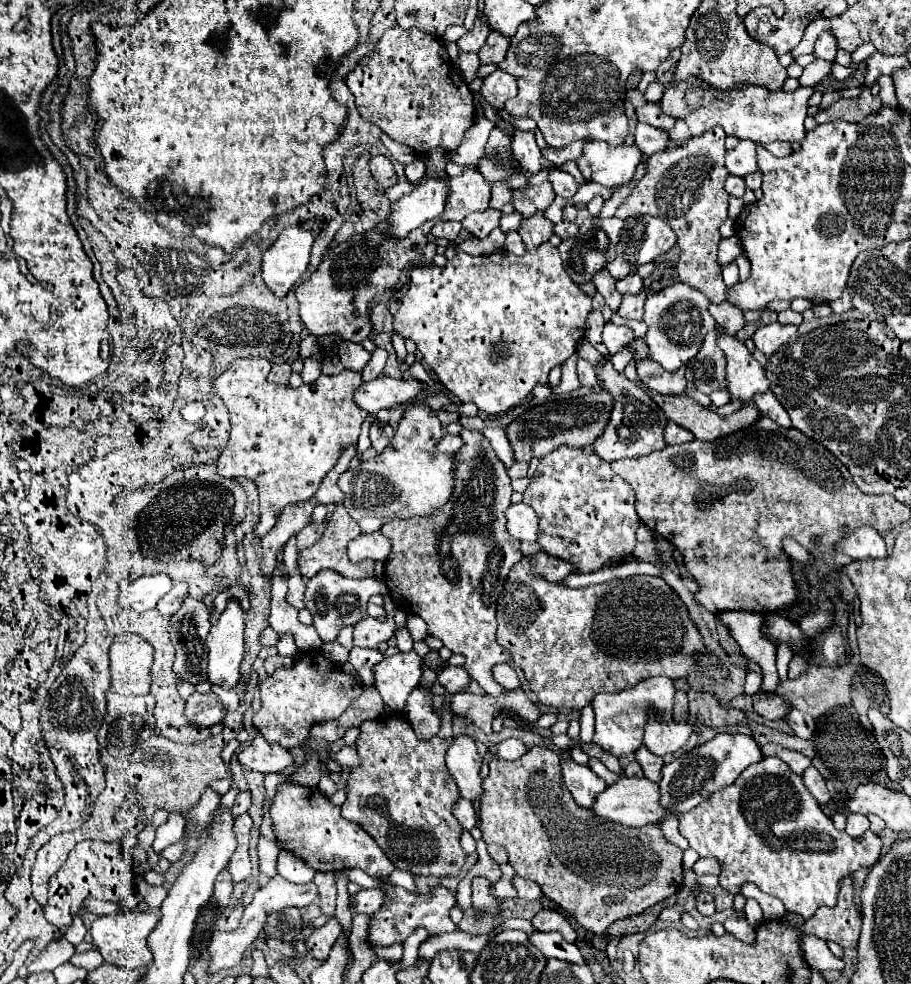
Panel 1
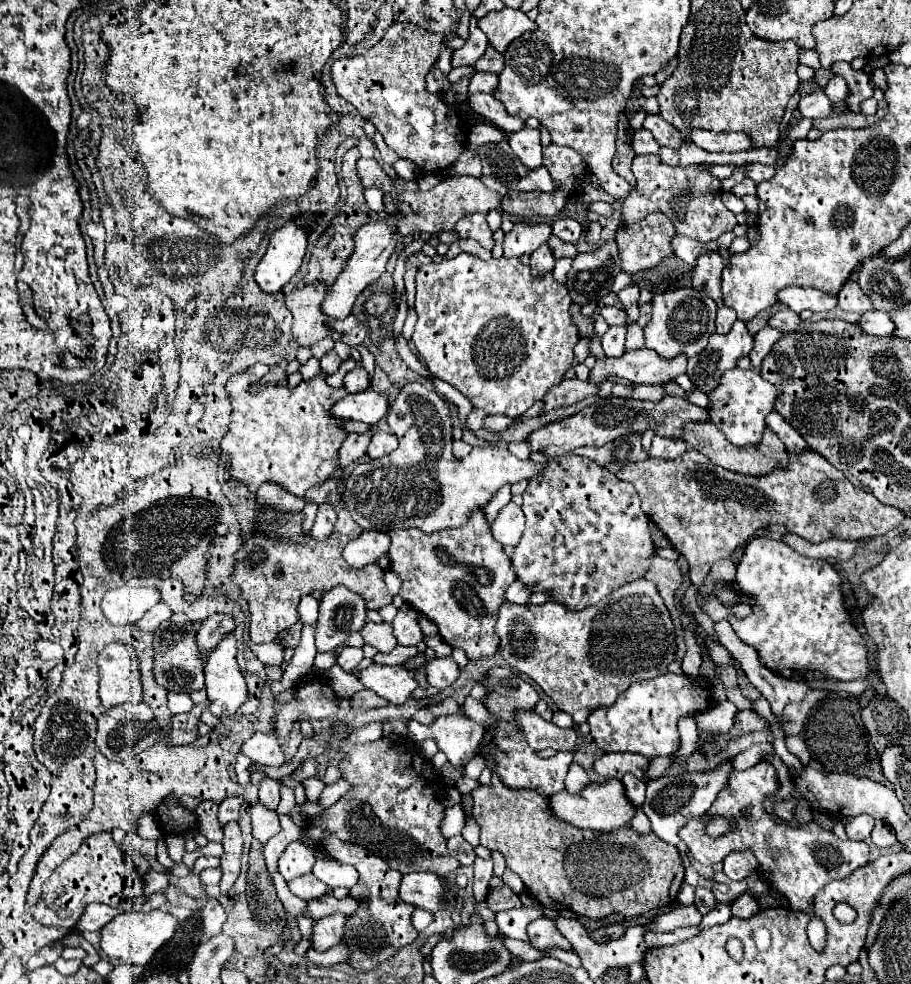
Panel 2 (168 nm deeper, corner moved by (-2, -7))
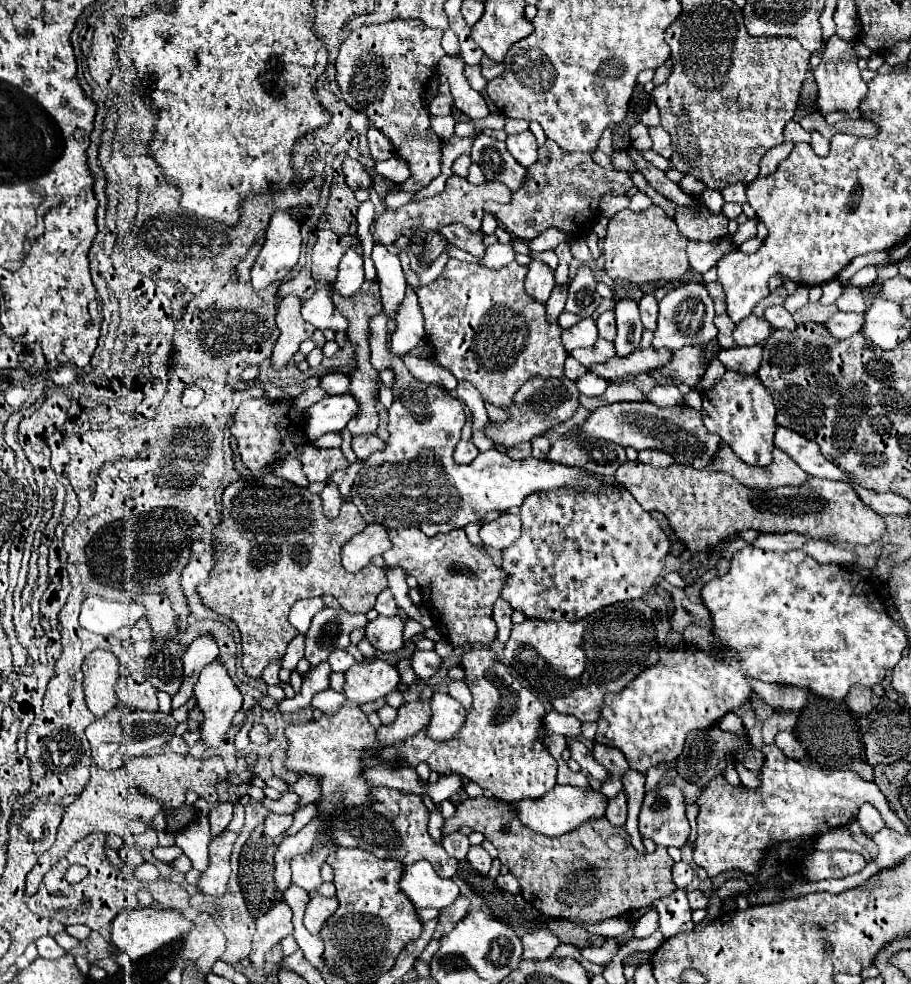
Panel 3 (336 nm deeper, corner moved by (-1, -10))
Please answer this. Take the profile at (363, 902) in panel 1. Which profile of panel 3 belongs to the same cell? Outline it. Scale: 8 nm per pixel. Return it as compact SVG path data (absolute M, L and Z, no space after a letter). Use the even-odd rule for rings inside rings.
M276 902L270 912L256 918L254 948L250 952L250 966L264 968L264 954L284 936L292 934L292 912L286 902Z

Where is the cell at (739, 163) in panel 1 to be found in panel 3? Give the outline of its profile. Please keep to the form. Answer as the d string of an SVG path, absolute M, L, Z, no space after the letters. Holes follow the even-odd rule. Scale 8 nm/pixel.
M786 142L786 144L780 144L780 146L774 146L772 150L768 150L762 160L760 160L760 174L772 174L776 170L776 166L790 156L794 148L794 142Z

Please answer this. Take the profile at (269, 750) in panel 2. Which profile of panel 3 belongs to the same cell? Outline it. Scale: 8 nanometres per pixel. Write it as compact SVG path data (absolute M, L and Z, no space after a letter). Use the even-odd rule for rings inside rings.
M254 724L252 730L250 730L250 742L256 742L260 746L264 746L270 738L268 738L268 728L264 724Z

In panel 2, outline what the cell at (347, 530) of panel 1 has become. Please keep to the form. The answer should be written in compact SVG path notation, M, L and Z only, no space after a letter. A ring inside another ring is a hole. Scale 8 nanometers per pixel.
M257 509L257 535L251 537L237 553L237 565L233 583L243 589L243 597L249 603L249 635L253 643L269 643L277 639L277 633L289 629L299 619L299 597L315 591L327 591L335 585L345 585L349 591L355 591L365 597L369 609L379 609L391 603L393 595L387 591L383 581L383 569L379 565L367 565L363 569L353 569L343 559L343 547L355 539L363 529L351 519L347 509L339 511L335 531L325 541L313 541L305 537L289 537L285 541L285 521L295 521L295 513L277 513L275 509ZM265 533L271 535L265 539ZM283 571L281 579L277 573Z

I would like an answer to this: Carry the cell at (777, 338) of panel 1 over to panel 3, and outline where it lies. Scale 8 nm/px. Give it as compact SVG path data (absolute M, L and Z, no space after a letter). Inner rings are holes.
M762 344L750 346L750 348L728 348L718 352L718 360L724 364L726 370L744 372L744 374L756 374L760 360L762 360Z

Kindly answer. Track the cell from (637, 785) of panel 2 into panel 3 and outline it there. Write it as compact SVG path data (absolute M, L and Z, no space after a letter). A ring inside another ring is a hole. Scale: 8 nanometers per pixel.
M620 792L616 798L612 798L606 806L606 818L614 826L624 826L626 824L626 794Z

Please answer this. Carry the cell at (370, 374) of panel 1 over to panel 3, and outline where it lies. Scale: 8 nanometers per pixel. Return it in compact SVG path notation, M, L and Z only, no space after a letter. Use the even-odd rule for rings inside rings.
M334 372L334 374L326 374L320 380L320 388L328 394L346 394L350 386L350 378L346 374Z

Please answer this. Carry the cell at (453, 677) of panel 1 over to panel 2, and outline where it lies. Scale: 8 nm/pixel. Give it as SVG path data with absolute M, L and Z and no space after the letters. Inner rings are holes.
M435 657L433 661L427 661L425 673L427 673L427 681L437 689L447 689L459 679L459 667L451 657L447 659Z

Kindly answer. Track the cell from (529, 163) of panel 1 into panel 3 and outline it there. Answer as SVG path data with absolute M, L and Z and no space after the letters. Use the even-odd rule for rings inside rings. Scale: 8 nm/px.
M530 130L508 136L506 146L508 146L508 152L520 162L520 166L530 168L536 162L538 146L536 146L536 138L534 138L534 134Z

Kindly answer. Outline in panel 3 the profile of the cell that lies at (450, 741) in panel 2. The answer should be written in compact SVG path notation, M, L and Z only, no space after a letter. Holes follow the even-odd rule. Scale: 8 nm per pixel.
M434 692L430 698L430 706L432 706L432 718L428 734L438 742L446 742L462 728L466 710L458 700L454 700L444 692Z

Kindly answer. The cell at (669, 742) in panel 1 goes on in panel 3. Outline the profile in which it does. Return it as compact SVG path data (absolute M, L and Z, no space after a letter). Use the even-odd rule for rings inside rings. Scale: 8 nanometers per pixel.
M626 770L626 774L622 776L622 784L624 784L624 792L628 796L628 822L626 822L626 830L632 838L632 846L640 852L646 854L646 848L642 844L642 836L638 834L638 814L640 814L640 806L642 806L642 798L644 798L644 774L636 772L636 770Z

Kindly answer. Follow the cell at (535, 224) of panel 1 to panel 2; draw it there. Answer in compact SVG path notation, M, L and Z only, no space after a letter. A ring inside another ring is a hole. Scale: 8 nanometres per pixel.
M543 243L539 249L535 249L535 251L531 253L531 273L533 273L535 277L545 275L547 271L551 271L553 265L555 265L553 249L551 249L547 243Z

